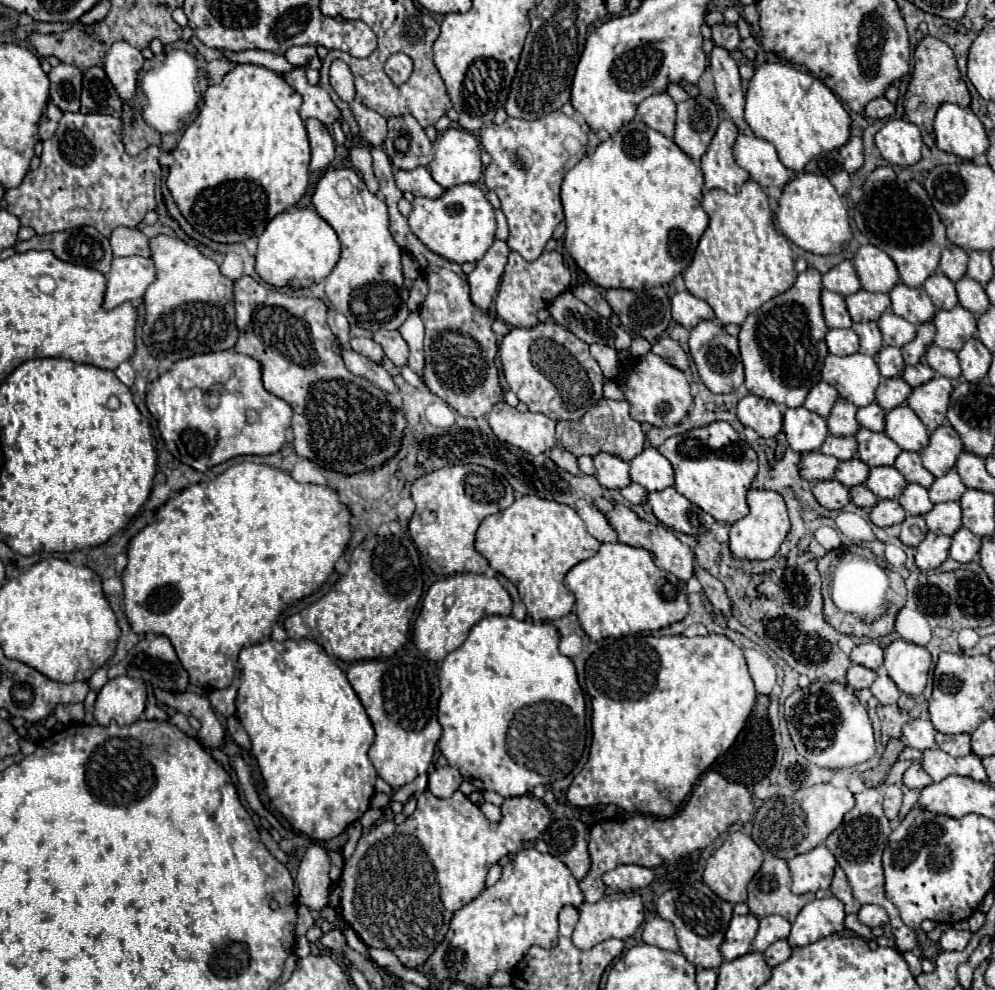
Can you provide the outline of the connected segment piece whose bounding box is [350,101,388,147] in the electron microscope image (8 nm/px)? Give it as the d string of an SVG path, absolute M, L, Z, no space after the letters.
M352 101L350 107L352 107L352 113L360 125L360 137L366 139L368 143L372 143L374 147L382 145L386 139L386 133L388 133L386 119L380 113L362 105L360 101Z

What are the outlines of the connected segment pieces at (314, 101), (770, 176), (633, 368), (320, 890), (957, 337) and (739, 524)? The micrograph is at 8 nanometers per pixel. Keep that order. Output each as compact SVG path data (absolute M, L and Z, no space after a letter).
M296 69L296 71L292 71L292 73L286 73L284 77L286 77L286 81L290 83L290 87L294 87L294 89L304 97L304 103L302 103L302 107L300 107L300 117L302 117L302 119L314 117L314 119L322 121L322 123L328 125L328 127L330 127L332 123L340 121L342 113L340 113L340 109L332 103L330 95L328 95L322 87L310 85L302 69Z
M738 135L734 155L736 163L762 187L784 189L792 177L792 173L782 165L774 145L754 135Z
M648 353L632 365L624 367L620 375L612 381L616 381L624 391L624 397L630 401L630 415L638 423L650 423L654 427L672 427L680 423L680 419L688 413L692 405L688 377L654 353Z
M312 845L298 867L298 889L300 897L298 901L310 909L324 909L330 905L330 859L326 851L320 845Z
M956 305L950 311L938 311L932 323L938 331L934 337L934 345L942 349L958 351L970 337L976 335L976 317L962 305Z
M752 489L748 493L748 507L750 507L750 513L744 519L736 521L730 529L730 551L736 559L748 559L748 561L772 559L776 555L776 551L780 549L786 533L790 531L786 503L784 503L782 495L778 495L774 491Z

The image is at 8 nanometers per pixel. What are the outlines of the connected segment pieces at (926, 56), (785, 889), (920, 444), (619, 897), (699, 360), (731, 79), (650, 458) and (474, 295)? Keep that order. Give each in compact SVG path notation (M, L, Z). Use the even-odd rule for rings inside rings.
M928 35L918 43L914 51L914 73L912 73L912 81L904 99L904 109L906 109L906 119L920 127L922 139L930 149L936 145L932 125L934 125L934 115L942 103L956 103L960 107L968 107L970 91L958 71L952 49L944 41Z
M768 857L762 865L762 869L754 875L754 879L748 883L748 907L750 913L756 917L766 917L766 915L782 915L786 917L790 923L796 919L796 915L800 913L800 909L808 903L814 901L814 893L804 893L804 895L794 895L790 891L792 879L790 879L790 869L786 865L784 859L778 857Z
M900 405L888 411L886 435L896 441L904 451L922 451L930 441L928 429L908 405Z
M612 893L606 895L596 901L596 903L582 903L578 907L580 911L580 921L576 923L576 929L574 929L574 935L572 935L572 941L578 949L592 949L594 945L606 941L606 939L626 939L630 935L634 935L634 931L642 925L644 921L644 905L642 905L642 899L637 893Z
M714 319L700 321L694 329L690 329L688 345L690 345L690 355L696 363L696 369L704 385L712 393L732 393L744 383L744 367L742 367L742 359L738 351L738 339L728 335L718 321Z
M714 47L712 55L710 55L710 69L716 81L716 91L718 91L718 99L724 107L724 111L728 113L728 117L736 123L740 133L746 133L748 123L744 121L744 93L742 93L742 79L738 73L738 65L736 61L730 57L730 53L722 47Z
M646 447L638 457L632 459L630 477L634 483L642 485L648 493L662 491L674 485L674 471L670 461L654 447Z
M496 239L494 245L486 251L486 255L476 263L476 269L468 275L470 299L484 313L488 313L490 309L508 255L510 255L510 247L506 245L506 241Z

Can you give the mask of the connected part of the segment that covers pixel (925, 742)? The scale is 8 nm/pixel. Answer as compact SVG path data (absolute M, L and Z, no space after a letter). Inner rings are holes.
M922 715L922 717L910 721L904 727L902 741L904 741L906 747L914 747L918 751L926 751L926 749L934 749L936 747L934 735L936 735L936 729L932 727L930 719L926 715Z

